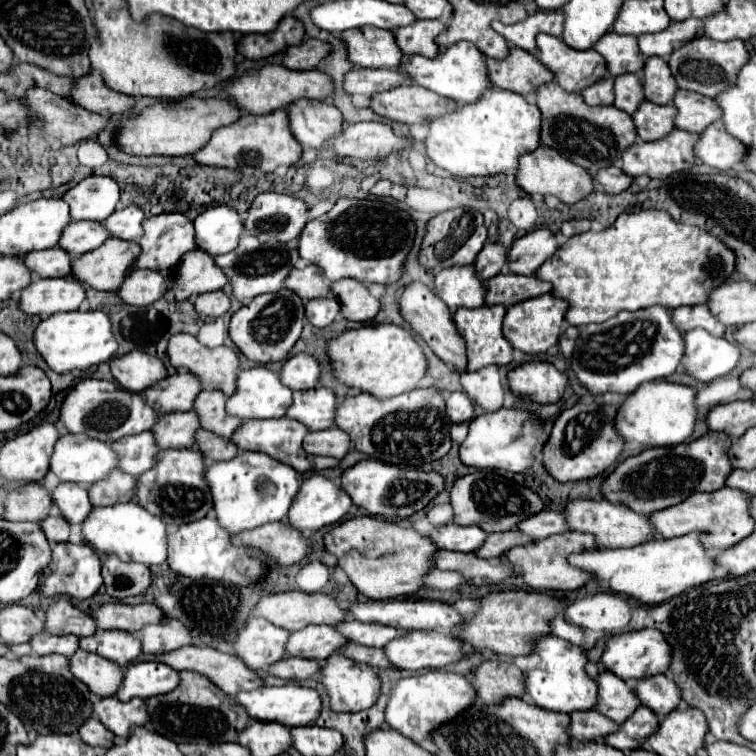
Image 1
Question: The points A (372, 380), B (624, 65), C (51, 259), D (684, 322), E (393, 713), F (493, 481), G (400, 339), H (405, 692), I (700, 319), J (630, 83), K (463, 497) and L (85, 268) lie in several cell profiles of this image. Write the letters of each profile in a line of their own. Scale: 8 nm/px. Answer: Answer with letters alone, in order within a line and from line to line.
A G
B
C
D I
E H
F K
J
L

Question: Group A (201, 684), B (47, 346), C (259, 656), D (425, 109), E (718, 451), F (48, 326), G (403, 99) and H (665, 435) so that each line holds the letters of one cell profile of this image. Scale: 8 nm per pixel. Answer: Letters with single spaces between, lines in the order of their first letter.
A
B F
C
D G
E
H

